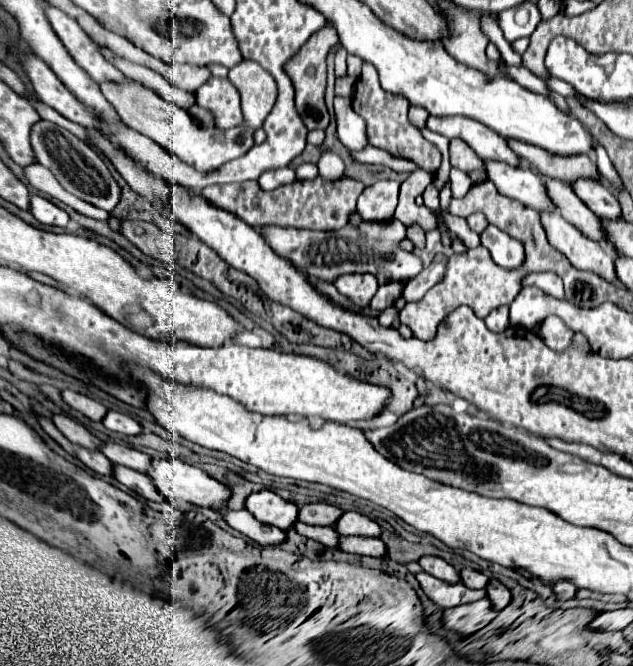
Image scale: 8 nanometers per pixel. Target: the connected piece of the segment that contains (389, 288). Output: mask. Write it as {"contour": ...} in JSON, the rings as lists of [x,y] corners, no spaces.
{"contour":[[[387,282],[387,284],[379,286],[377,294],[369,302],[369,308],[373,308],[373,310],[385,310],[385,308],[395,304],[395,300],[401,296],[401,292],[403,292],[403,284],[401,282]]]}

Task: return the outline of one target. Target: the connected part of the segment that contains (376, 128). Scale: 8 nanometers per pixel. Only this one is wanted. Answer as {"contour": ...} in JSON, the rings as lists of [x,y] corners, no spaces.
{"contour":[[[363,64],[363,74],[357,80],[355,86],[355,94],[353,94],[353,110],[363,116],[363,120],[367,122],[367,140],[371,146],[387,150],[391,156],[395,158],[405,158],[415,162],[421,170],[435,174],[441,166],[441,152],[437,150],[435,144],[427,142],[419,128],[415,128],[409,120],[407,120],[407,110],[409,110],[409,102],[403,96],[395,96],[385,92],[379,86],[379,76],[377,70],[371,64]]]}

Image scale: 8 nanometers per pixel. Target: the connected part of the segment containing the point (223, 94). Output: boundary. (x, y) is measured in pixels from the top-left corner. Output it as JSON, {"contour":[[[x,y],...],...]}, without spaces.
{"contour":[[[209,78],[197,90],[197,104],[187,111],[197,116],[197,120],[207,128],[213,126],[213,122],[217,128],[235,128],[243,124],[239,92],[227,78]]]}

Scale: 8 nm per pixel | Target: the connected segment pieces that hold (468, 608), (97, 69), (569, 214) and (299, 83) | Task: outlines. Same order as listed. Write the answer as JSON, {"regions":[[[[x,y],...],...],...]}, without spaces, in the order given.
{"regions":[[[[487,598],[471,602],[471,604],[461,604],[455,608],[447,608],[443,614],[443,626],[459,632],[461,636],[471,636],[477,630],[485,628],[499,612],[493,610],[491,602]]],[[[47,6],[45,14],[53,26],[53,32],[61,38],[63,46],[69,50],[69,54],[73,54],[73,60],[91,74],[91,78],[95,78],[95,82],[119,82],[125,76],[111,66],[97,50],[95,42],[81,30],[81,26],[69,18],[65,12],[61,12],[55,6]]],[[[545,178],[545,188],[547,188],[547,194],[549,194],[551,202],[555,204],[555,208],[559,210],[559,214],[567,222],[571,222],[577,230],[581,230],[587,238],[591,238],[595,242],[603,242],[605,240],[605,232],[603,232],[601,222],[577,198],[577,194],[573,194],[569,184],[565,184],[561,180],[555,180],[555,178]]],[[[323,26],[285,64],[285,74],[291,78],[293,88],[295,88],[295,108],[299,112],[303,124],[309,130],[315,130],[315,128],[325,130],[329,126],[329,112],[327,112],[325,100],[323,100],[323,94],[325,94],[325,58],[329,54],[331,46],[335,46],[337,42],[339,40],[337,40],[337,34],[333,34],[333,28],[331,26]]]]}

